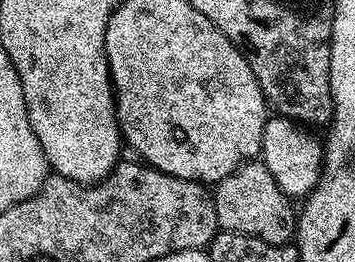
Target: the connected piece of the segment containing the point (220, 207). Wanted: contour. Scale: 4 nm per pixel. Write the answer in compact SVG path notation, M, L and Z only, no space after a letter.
M251 161L238 167L228 177L224 177L213 188L214 204L218 226L223 231L235 231L248 237L256 237L260 241L268 241L268 245L287 246L296 235L296 207L289 195L282 191L272 173L261 161Z

